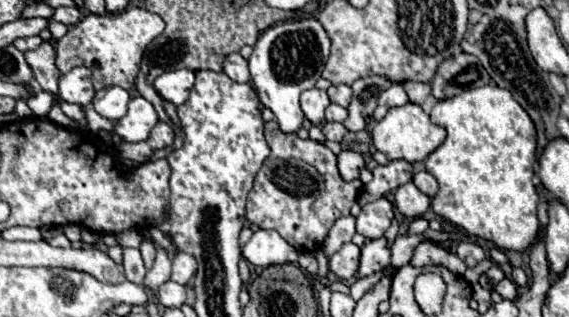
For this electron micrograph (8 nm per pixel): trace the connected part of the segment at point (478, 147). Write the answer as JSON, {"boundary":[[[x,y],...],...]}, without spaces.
{"boundary":[[[487,84],[475,90],[463,90],[463,94],[457,94],[455,98],[439,100],[431,110],[431,122],[447,130],[445,142],[425,160],[427,172],[435,174],[439,182],[439,194],[431,202],[435,214],[465,228],[469,234],[491,240],[503,250],[527,250],[535,242],[539,230],[539,198],[531,182],[533,164],[537,160],[537,132],[529,114],[519,106],[519,102],[515,102],[509,90]]]}

